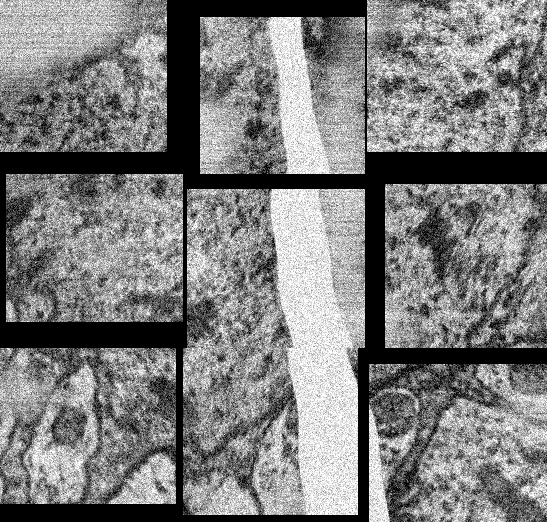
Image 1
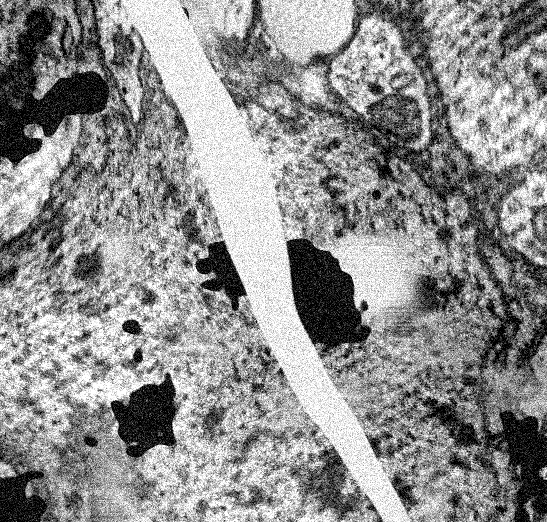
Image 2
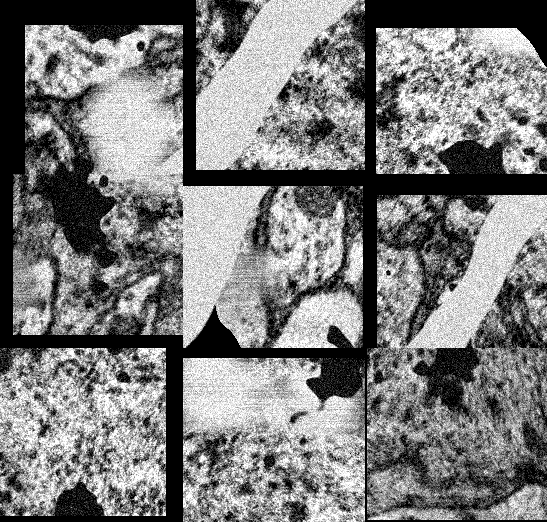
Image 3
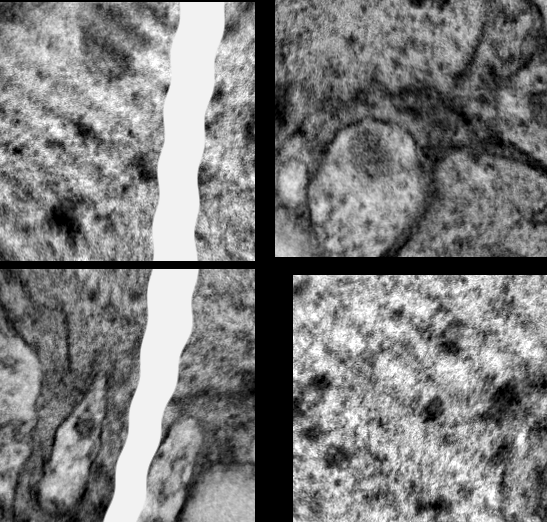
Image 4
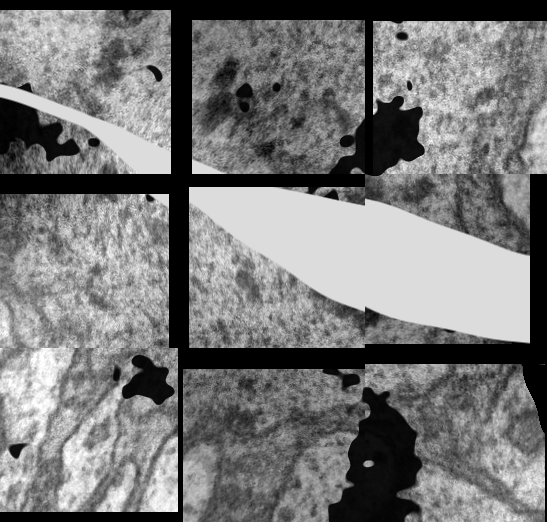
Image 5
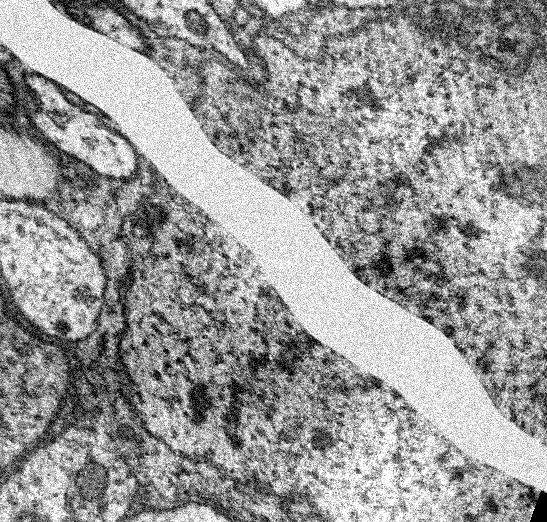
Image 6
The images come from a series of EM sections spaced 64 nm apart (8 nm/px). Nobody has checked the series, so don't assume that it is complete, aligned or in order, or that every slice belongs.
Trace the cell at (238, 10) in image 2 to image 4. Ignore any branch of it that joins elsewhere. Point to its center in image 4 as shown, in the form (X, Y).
(184, 440)

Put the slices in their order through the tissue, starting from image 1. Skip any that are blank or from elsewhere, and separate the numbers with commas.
1, 2, 3, 4, 6, 5

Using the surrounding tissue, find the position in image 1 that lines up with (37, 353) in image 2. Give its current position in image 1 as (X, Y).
(62, 102)

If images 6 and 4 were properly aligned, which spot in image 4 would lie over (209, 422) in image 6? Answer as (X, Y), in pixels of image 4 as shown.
(462, 521)

